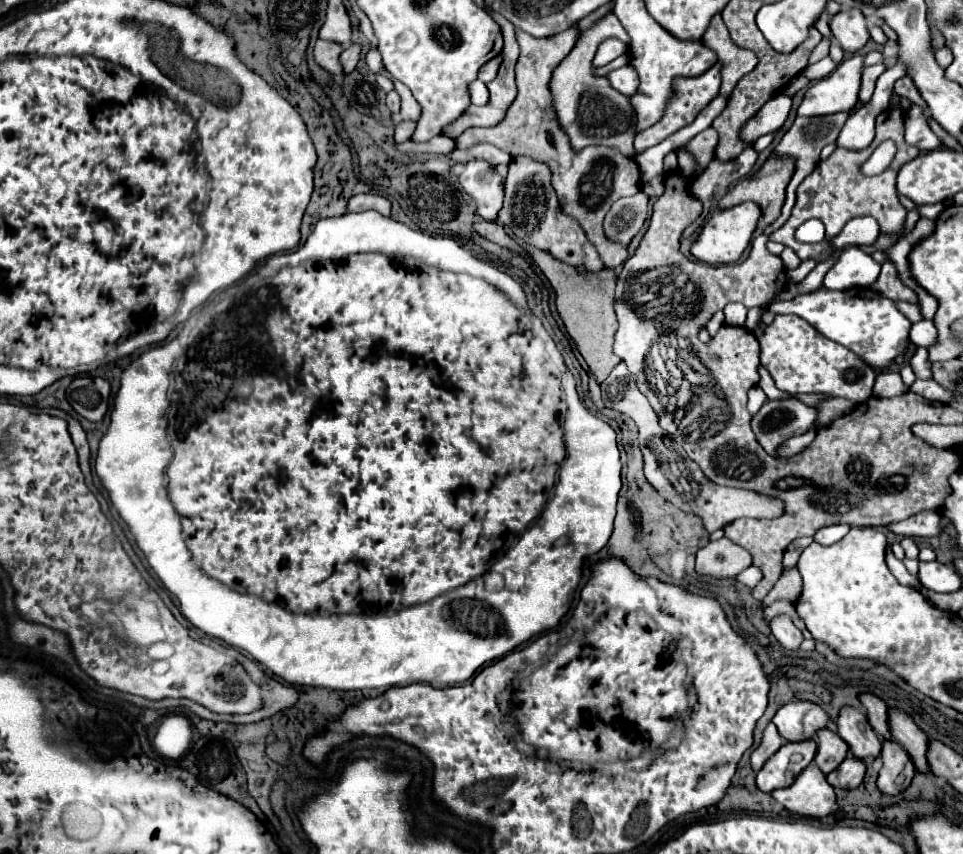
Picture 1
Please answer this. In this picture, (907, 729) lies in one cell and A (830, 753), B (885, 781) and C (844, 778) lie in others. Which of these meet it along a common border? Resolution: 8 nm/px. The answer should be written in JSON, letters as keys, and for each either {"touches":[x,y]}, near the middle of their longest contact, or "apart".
{"A":"apart","B":{"touches":[907,753]},"C":"apart"}

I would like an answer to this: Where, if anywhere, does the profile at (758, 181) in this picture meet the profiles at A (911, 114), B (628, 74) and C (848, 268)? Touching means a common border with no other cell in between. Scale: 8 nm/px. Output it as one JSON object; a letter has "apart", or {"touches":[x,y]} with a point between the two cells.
{"A":"apart","B":"apart","C":"apart"}

